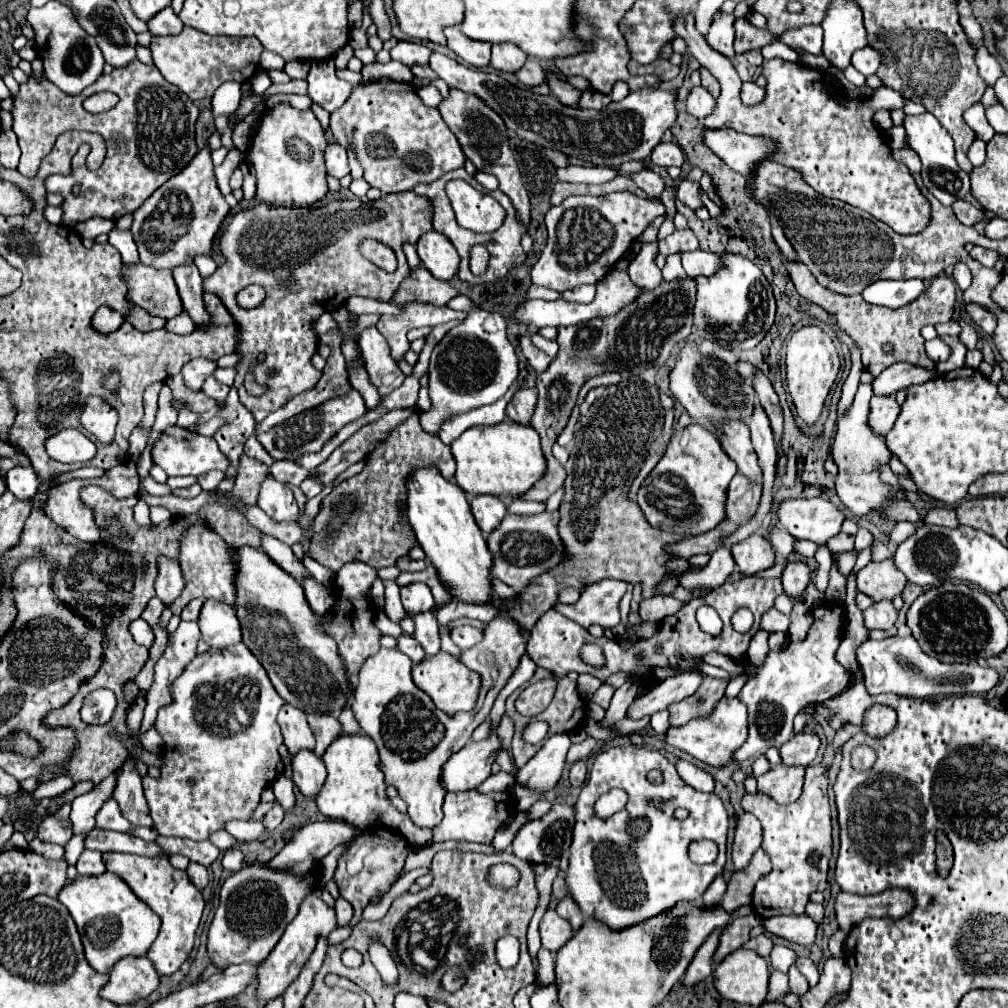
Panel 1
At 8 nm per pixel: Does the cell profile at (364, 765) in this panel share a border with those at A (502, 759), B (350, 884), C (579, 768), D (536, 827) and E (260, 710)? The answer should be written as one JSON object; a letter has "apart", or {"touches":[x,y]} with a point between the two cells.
{"A":"apart","B":{"touches":[397,833]},"C":"apart","D":"apart","E":"apart"}

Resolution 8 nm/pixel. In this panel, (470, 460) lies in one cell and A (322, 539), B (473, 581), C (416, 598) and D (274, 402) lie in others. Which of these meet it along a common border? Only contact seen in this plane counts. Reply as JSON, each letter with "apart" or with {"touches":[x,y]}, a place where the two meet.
{"A":{"touches":[453,459]},"B":{"touches":[460,487]},"C":"apart","D":"apart"}

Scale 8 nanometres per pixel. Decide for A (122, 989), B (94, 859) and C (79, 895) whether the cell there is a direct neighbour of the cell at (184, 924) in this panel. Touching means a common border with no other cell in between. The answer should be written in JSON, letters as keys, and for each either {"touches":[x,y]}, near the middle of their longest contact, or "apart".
{"A":{"touches":[152,964]},"B":{"touches":[104,861]},"C":{"touches":[141,901]}}

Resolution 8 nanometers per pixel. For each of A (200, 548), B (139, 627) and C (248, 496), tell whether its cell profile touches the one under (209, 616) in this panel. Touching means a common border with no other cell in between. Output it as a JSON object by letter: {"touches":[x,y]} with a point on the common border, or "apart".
{"A":{"touches":[219,601]},"B":"apart","C":"apart"}

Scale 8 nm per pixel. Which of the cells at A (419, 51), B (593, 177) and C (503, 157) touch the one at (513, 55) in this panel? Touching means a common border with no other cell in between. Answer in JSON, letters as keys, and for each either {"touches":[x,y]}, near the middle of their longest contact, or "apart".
{"A":"apart","B":"apart","C":"apart"}

